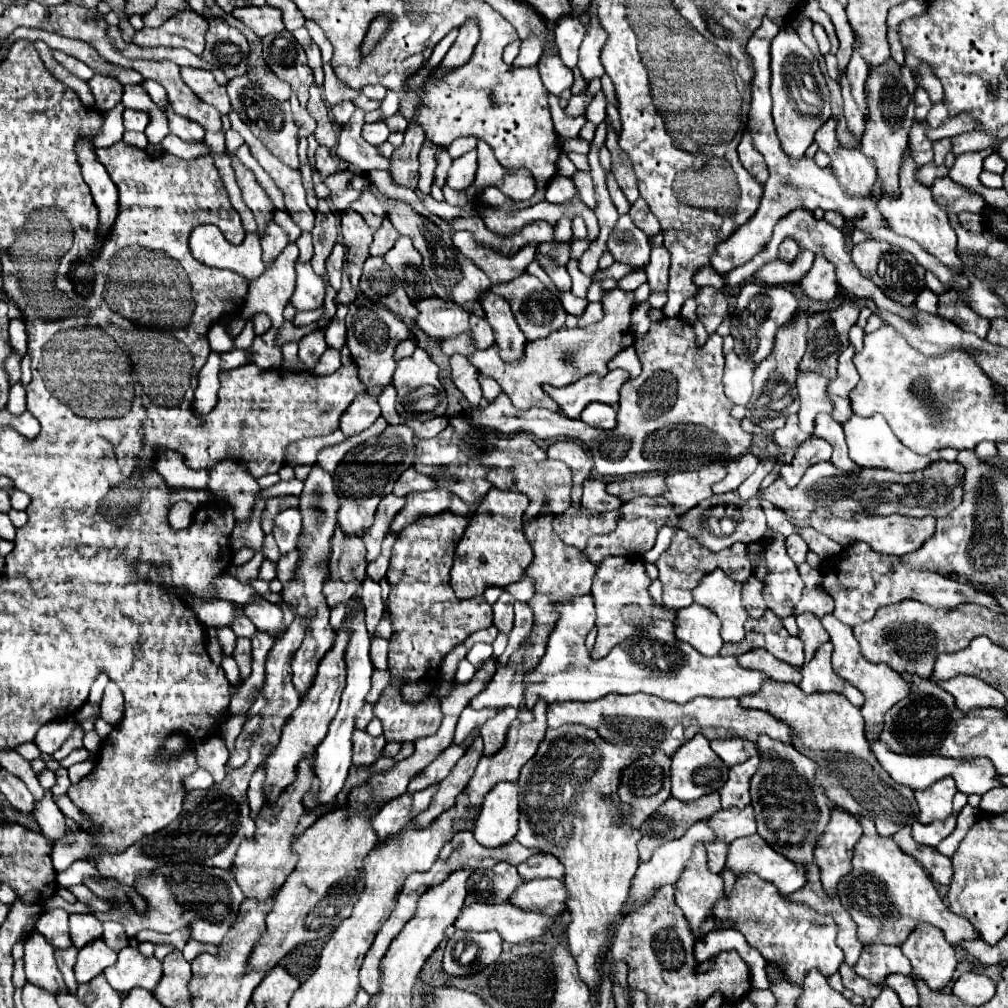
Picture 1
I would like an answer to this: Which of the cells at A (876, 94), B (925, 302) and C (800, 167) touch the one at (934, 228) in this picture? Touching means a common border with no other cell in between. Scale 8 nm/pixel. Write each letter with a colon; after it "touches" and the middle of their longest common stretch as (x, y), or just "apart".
A: touches (898, 179)
B: apart
C: touches (890, 226)

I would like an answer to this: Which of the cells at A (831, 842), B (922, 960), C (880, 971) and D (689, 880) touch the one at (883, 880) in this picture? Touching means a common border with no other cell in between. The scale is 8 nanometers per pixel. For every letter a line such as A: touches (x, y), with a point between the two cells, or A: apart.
A: touches (852, 854)
B: touches (934, 926)
C: touches (882, 944)
D: apart

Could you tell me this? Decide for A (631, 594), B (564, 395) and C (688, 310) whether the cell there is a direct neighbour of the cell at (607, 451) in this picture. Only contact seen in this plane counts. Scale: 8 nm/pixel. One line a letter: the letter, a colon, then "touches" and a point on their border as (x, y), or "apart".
A: apart
B: touches (620, 391)
C: touches (685, 320)

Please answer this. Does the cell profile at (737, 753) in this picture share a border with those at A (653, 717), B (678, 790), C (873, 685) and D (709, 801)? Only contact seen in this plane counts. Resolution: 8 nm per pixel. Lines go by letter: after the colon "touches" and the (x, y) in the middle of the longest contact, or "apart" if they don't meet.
A: touches (734, 737)
B: touches (718, 755)
C: apart
D: apart

